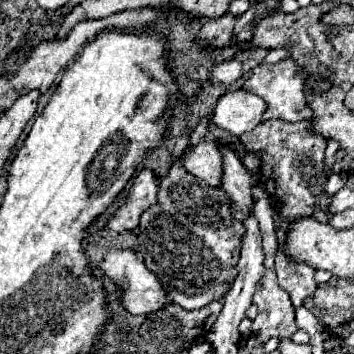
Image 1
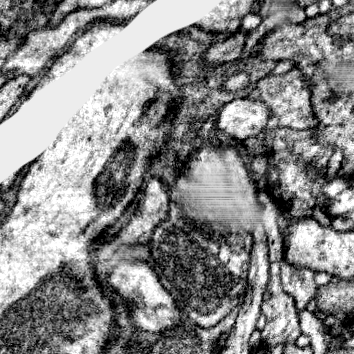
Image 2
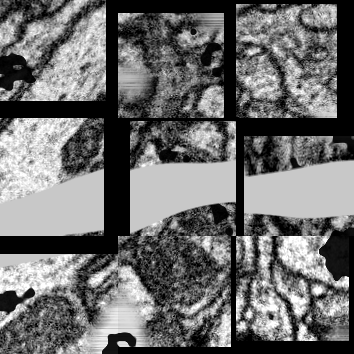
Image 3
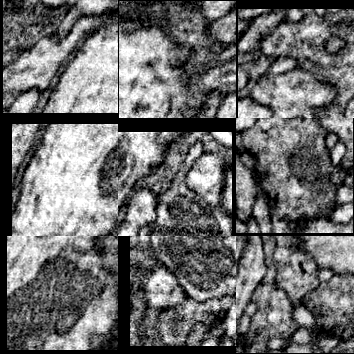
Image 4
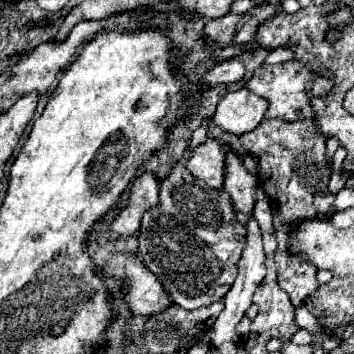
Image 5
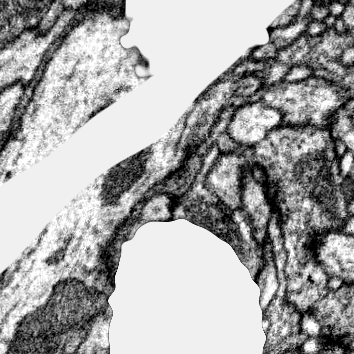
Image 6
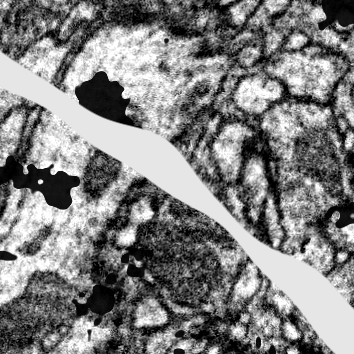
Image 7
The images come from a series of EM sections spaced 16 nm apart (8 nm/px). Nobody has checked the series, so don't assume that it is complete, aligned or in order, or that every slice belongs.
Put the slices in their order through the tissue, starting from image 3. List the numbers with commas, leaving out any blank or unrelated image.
3, 2, 1, 5, 4, 6, 7

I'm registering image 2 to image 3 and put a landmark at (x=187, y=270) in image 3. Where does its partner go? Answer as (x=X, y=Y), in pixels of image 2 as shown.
(x=204, y=279)

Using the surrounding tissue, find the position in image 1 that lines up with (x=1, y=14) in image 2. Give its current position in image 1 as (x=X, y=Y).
(x=10, y=25)

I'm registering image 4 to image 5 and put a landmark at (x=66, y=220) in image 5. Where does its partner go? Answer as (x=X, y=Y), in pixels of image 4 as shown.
(x=77, y=225)

